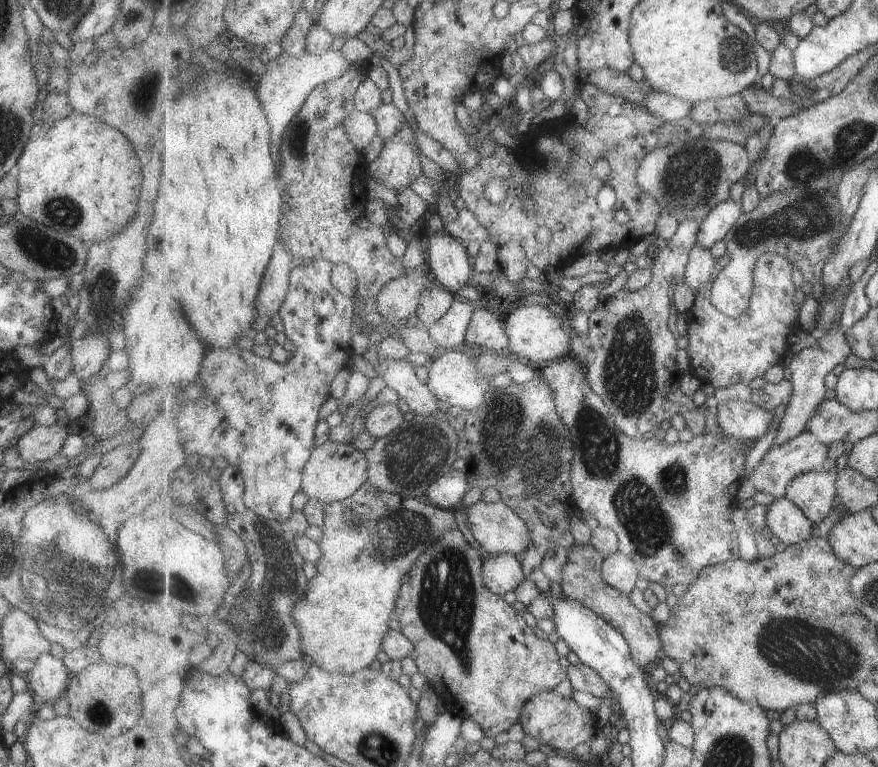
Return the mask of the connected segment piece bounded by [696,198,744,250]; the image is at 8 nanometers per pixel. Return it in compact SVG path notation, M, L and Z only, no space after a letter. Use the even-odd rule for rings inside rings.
M733 198L718 205L710 211L709 216L699 228L697 234L697 243L703 246L703 250L711 249L713 244L724 241L725 236L729 234L731 228L735 226L735 222L744 214L742 202L735 202Z

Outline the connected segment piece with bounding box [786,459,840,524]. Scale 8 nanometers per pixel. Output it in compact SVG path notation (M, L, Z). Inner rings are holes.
M828 460L823 470L797 476L788 489L786 497L804 511L807 518L818 524L838 504L837 480L840 471L833 460Z

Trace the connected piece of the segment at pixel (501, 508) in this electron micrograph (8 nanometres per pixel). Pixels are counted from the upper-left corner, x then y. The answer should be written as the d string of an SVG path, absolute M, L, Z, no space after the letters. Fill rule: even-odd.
M501 500L497 503L478 501L476 504L466 508L467 523L473 537L489 555L499 556L499 554L515 554L526 552L533 547L533 534L529 526L513 512L505 502Z

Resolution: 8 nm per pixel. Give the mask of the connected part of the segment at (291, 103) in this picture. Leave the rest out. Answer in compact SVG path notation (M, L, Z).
M339 51L336 53L328 52L323 55L306 52L303 56L297 57L281 54L268 62L263 70L257 96L272 126L272 142L273 146L277 146L277 148L273 148L273 154L277 154L277 164L281 162L279 158L281 158L281 144L283 144L285 134L287 134L291 122L301 112L303 104L313 94L313 90L317 86L329 82L329 80L343 76L352 66L353 62L344 58Z

